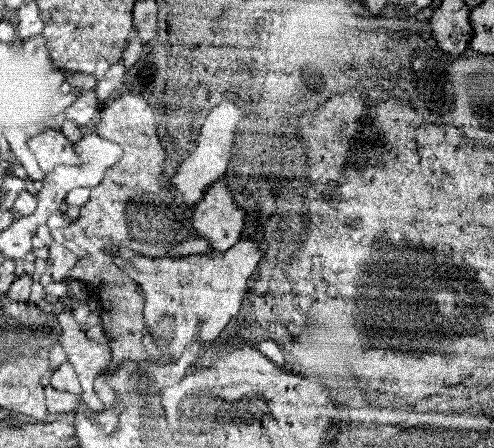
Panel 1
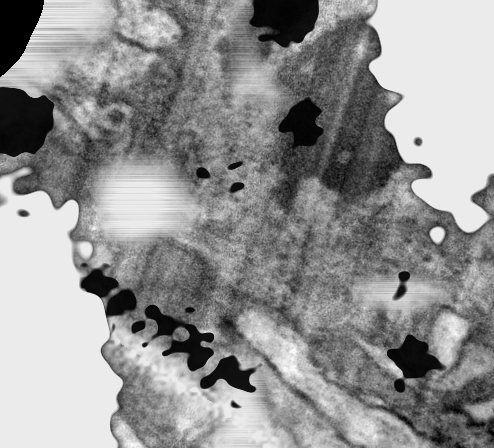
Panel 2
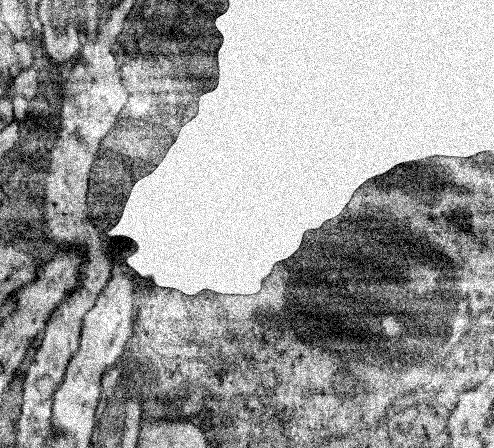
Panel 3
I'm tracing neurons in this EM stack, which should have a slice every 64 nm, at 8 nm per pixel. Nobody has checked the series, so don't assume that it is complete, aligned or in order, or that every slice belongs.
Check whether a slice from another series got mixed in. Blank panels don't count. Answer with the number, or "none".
none

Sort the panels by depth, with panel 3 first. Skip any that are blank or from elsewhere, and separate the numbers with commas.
3, 2, 1

